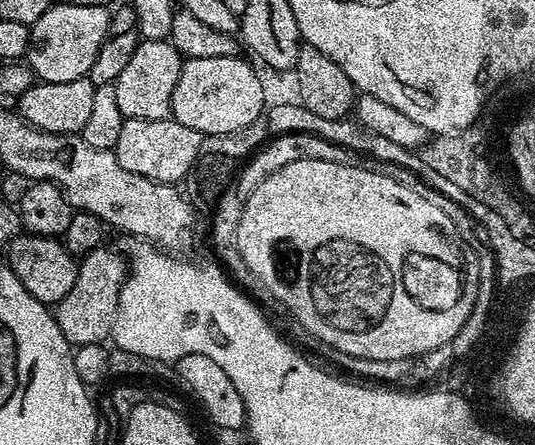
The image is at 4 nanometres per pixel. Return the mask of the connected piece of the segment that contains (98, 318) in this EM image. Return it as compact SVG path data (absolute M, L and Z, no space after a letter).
M109 246L92 250L78 260L76 282L72 290L56 305L58 325L72 346L79 344L100 344L111 339L114 319L118 313L120 290L128 275L128 260L125 255L113 252Z

